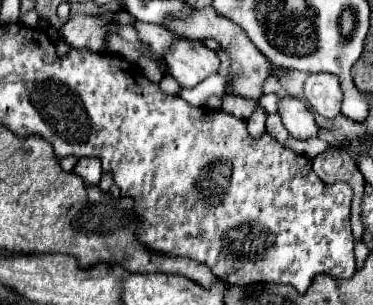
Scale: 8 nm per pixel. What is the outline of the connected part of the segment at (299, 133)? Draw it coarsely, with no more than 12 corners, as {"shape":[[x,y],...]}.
{"shape":[[294,97],[278,99],[282,125],[296,139],[318,137],[312,111]]}

